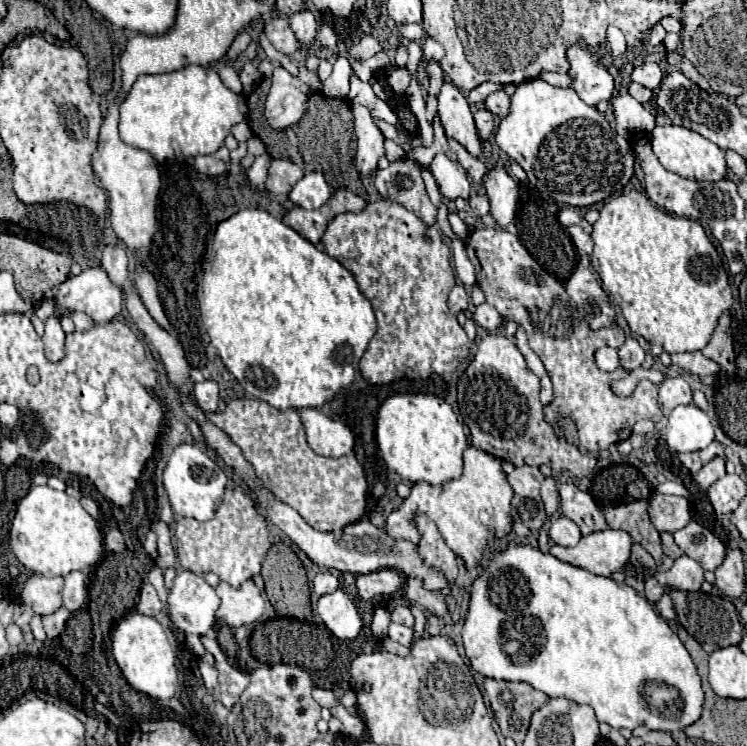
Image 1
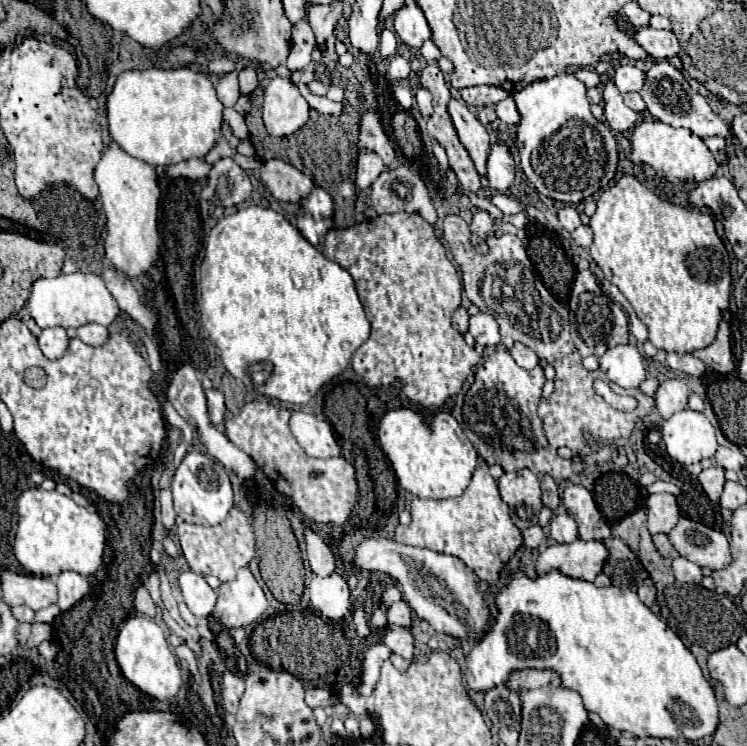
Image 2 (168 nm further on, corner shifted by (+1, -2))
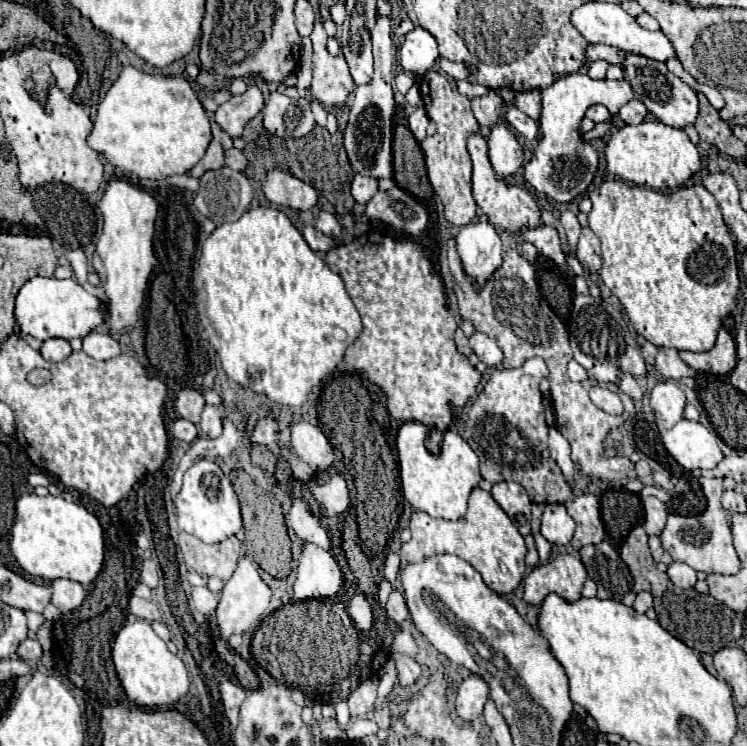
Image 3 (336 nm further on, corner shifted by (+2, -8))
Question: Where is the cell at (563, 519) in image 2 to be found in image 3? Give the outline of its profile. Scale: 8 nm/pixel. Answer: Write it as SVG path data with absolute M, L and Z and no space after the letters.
M548 504L542 516L542 526L540 532L542 536L556 546L568 546L572 536L574 536L576 524L568 516L566 508L562 504Z

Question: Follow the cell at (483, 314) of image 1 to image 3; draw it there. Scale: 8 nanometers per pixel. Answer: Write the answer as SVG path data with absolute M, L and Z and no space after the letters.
M474 332L470 336L470 348L484 364L488 364L492 368L496 368L502 362L502 352L500 352L498 344L484 332Z

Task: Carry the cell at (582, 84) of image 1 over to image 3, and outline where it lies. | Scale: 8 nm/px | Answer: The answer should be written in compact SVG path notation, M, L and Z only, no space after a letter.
M602 104L590 106L590 108L588 108L588 112L586 112L586 116L588 116L588 118L592 118L596 124L598 124L598 122L606 122L606 120L610 120L610 118L612 118L612 114L608 112L608 108L606 108L606 106L602 106Z

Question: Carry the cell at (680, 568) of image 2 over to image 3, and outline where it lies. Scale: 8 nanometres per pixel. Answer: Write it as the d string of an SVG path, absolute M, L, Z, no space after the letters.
M674 562L668 570L666 570L668 578L680 586L680 588L692 588L696 584L696 570L692 570L688 564L682 562Z

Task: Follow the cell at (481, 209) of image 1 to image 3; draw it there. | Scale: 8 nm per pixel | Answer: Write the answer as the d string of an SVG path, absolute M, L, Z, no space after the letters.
M478 220L460 228L456 242L466 276L476 284L484 284L484 280L502 264L502 242L488 220Z

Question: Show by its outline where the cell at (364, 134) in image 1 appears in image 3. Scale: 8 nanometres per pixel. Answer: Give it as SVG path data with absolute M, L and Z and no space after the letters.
M356 174L352 182L352 196L358 204L366 204L378 192L378 180L374 176Z

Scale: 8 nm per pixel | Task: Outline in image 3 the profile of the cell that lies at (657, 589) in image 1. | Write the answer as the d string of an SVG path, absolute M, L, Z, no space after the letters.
M640 592L638 596L636 596L636 600L634 600L634 610L636 612L640 612L640 614L644 614L648 608L652 606L652 594L650 592Z

